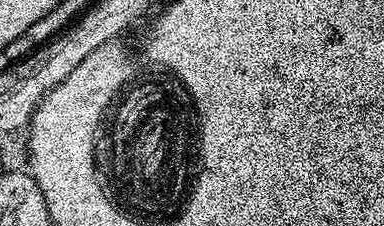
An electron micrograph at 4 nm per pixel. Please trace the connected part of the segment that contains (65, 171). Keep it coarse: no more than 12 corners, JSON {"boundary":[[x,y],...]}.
{"boundary":[[119,45],[89,53],[26,132],[36,181],[101,181],[95,134],[131,75]]}

